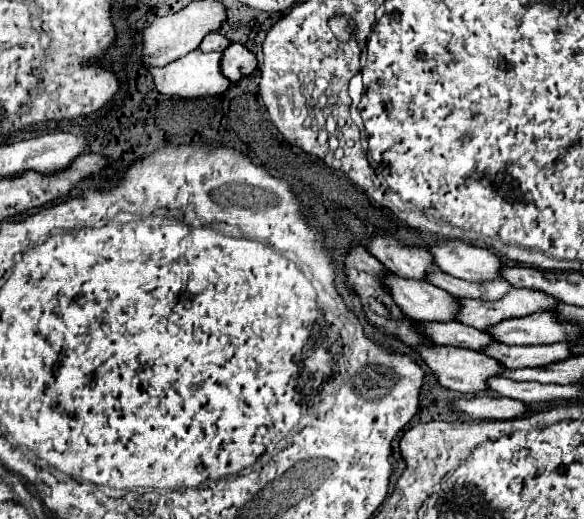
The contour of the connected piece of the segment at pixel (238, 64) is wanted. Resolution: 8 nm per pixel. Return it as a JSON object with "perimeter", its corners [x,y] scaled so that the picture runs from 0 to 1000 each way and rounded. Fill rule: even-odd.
{"perimeter":[[[396,83],[382,110],[378,110],[378,133],[382,133],[382,145],[392,152],[392,156],[409,156],[413,148],[420,145],[430,145],[440,129],[440,114],[437,106],[416,91],[413,83]]]}

